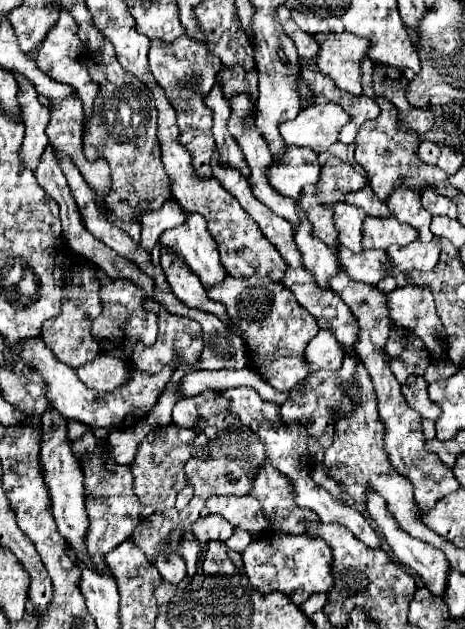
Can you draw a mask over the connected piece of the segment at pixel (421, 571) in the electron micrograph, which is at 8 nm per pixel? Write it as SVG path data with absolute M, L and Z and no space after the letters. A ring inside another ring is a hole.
M367 490L365 494L365 508L369 512L369 518L379 526L383 538L387 540L387 544L391 546L393 554L397 556L397 560L401 564L405 564L407 568L411 568L413 572L417 572L423 578L425 588L433 594L433 596L441 596L445 598L445 574L449 574L449 562L445 558L445 554L441 554L441 550L429 546L427 542L421 542L409 534L405 534L405 530L401 530L401 526L397 526L397 520L393 518L393 514L389 514L387 510L387 502L373 490Z

